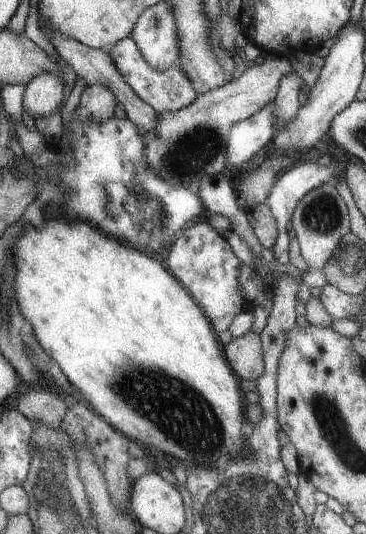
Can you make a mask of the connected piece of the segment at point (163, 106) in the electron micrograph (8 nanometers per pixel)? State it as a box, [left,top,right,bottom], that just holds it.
[107,36,198,113]

